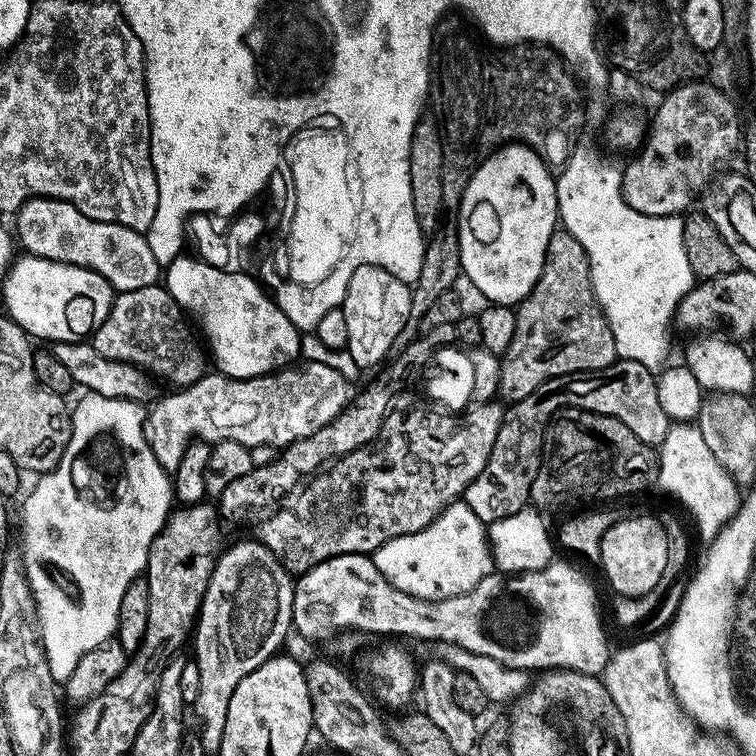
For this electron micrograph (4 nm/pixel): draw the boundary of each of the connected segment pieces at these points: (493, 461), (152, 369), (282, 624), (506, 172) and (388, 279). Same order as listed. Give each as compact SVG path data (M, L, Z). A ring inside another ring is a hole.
M617 359L615 364L603 368L601 372L576 372L572 376L547 380L534 390L534 394L522 398L522 402L511 405L505 411L498 438L494 438L494 446L482 474L478 474L464 492L463 503L478 514L484 525L510 518L510 514L518 514L518 510L529 503L532 483L540 469L548 421L562 408L585 408L618 418L622 426L627 426L634 433L634 438L642 438L642 442L653 446L659 446L670 431L666 410L662 410L658 402L656 376L653 369L642 366L642 362Z
M155 283L142 286L142 290L116 292L106 322L98 326L90 343L106 358L133 364L156 378L165 376L177 389L189 388L206 374L206 352L200 349L201 341L195 331L188 329L187 323L184 309L168 293L167 287Z
M259 539L240 540L223 549L217 560L204 601L200 607L199 617L194 625L194 644L196 640L196 656L194 662L198 666L198 698L194 711L200 715L199 740L204 751L215 754L220 748L222 734L226 730L226 710L230 710L230 698L238 682L246 678L262 662L277 655L281 651L280 643L293 631L292 603L294 602L293 573L287 572L280 560Z
M515 142L506 144L502 148L497 148L491 152L477 168L472 169L472 177L466 186L466 194L462 194L460 211L458 213L458 223L460 226L460 266L463 275L468 276L468 280L481 292L485 301L493 304L507 304L509 306L519 305L520 301L525 300L532 293L532 287L538 282L538 278L544 269L544 260L548 256L548 243L550 234L555 232L558 227L558 213L556 211L556 182L554 172L549 165L545 164L534 149L527 144L517 144Z
M357 263L352 268L342 307L346 314L346 330L350 334L347 350L361 370L375 369L385 363L398 334L402 334L402 326L406 326L411 301L412 288L394 278L394 274L373 264Z

